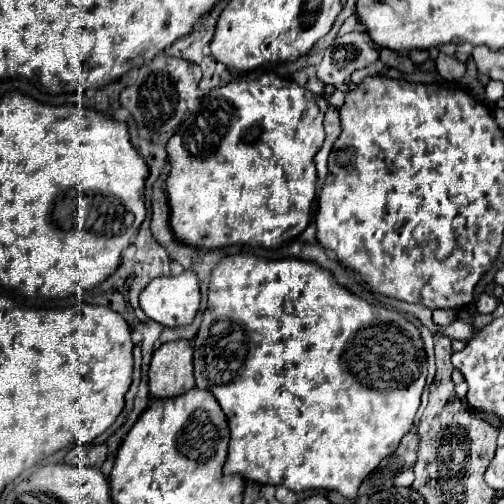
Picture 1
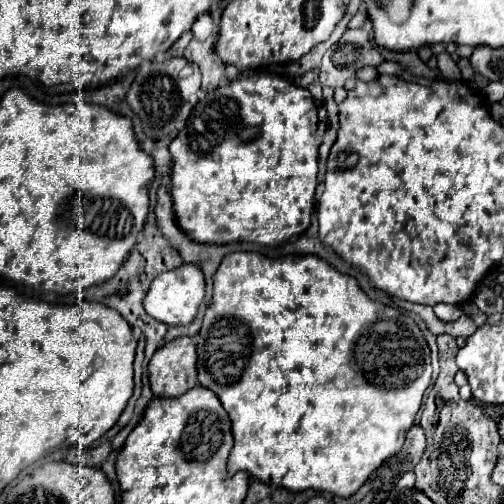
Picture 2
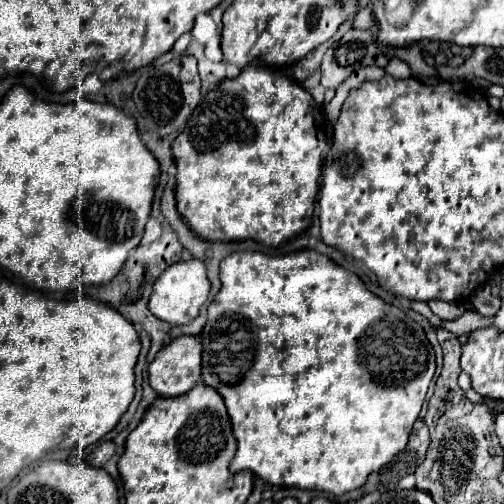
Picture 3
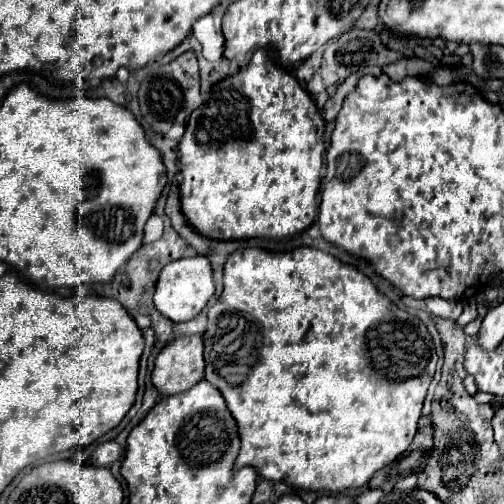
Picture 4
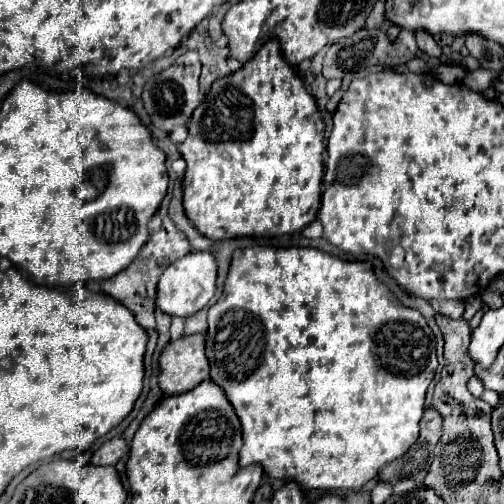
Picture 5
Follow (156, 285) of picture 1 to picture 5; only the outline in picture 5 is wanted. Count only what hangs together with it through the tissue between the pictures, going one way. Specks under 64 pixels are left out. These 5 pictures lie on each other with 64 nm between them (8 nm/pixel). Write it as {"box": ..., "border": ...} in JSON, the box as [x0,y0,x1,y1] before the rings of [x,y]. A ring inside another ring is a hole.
{"box":[156,252,216,318],"border":[[[192,252],[192,254],[186,254],[184,258],[172,262],[160,276],[156,306],[170,316],[188,318],[188,316],[196,314],[198,310],[202,310],[210,302],[214,292],[216,292],[216,260],[214,260],[214,256],[208,252]]]}

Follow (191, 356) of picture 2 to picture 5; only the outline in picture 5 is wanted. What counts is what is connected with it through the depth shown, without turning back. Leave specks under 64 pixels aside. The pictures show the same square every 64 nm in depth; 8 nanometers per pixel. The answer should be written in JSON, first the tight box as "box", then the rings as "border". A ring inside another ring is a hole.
{"box":[158,334,208,396],"border":[[[192,334],[172,340],[160,354],[158,386],[166,396],[196,388],[208,378],[208,360],[204,354],[204,336]]]}

